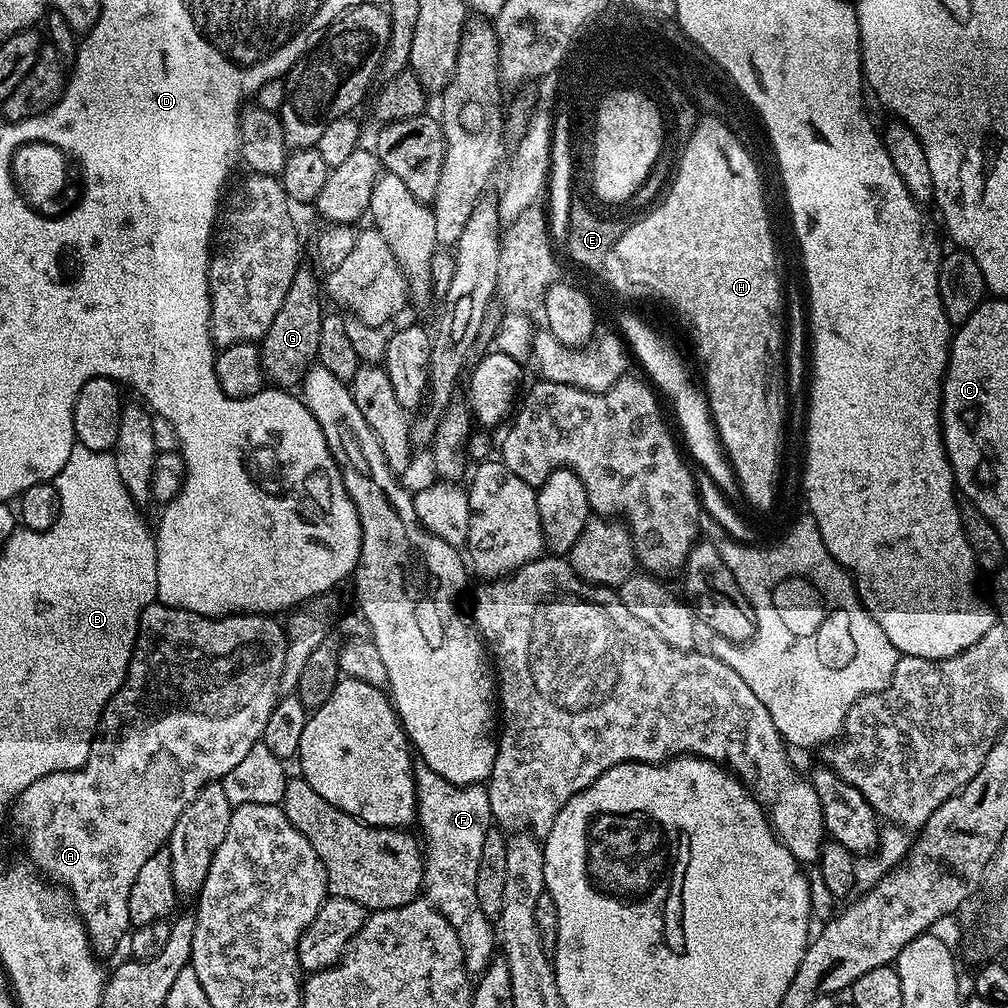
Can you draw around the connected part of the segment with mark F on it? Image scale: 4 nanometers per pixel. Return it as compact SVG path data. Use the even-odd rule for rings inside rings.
M420 766L416 768L416 820L420 828L424 831L422 835L422 848L426 853L424 857L424 882L422 885L423 895L428 903L433 904L436 910L442 914L442 918L446 918L446 922L450 922L450 926L454 926L454 934L458 934L458 942L462 942L462 950L464 951L464 964L468 967L469 973L479 974L488 969L488 963L494 959L494 953L498 948L498 937L494 931L493 921L486 914L482 914L482 906L478 906L478 890L474 890L474 882L478 878L478 858L482 858L482 842L486 842L486 834L489 828L493 827L492 811L490 810L490 798L488 797L487 787L483 783L470 784L460 787L450 783L446 778L442 778L434 770Z

